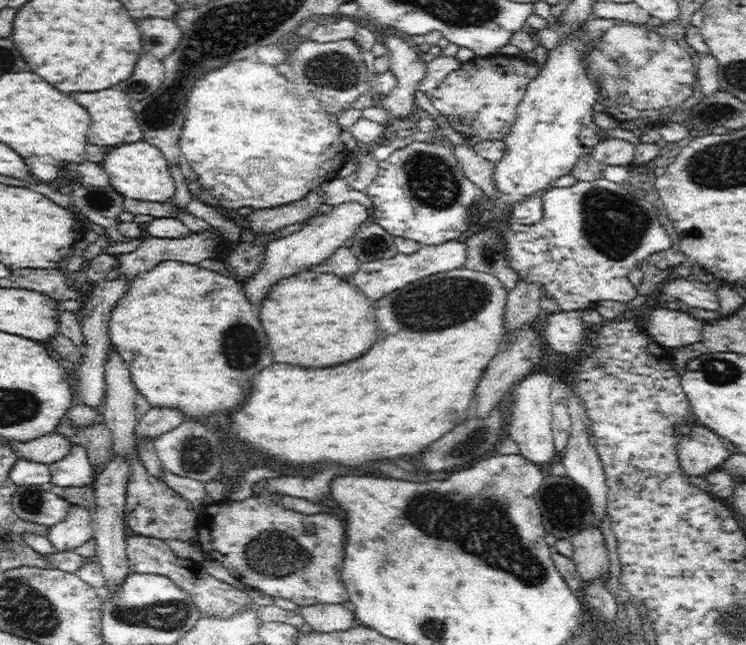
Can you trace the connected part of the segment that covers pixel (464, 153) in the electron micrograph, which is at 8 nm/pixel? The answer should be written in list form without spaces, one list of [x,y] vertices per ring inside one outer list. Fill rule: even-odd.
[[[454,145],[454,155],[464,169],[465,176],[473,183],[478,185],[488,199],[494,198],[494,168],[495,163],[482,158],[472,146]]]

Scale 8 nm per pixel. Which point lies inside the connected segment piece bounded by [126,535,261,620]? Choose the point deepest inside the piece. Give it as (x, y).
(212, 597)

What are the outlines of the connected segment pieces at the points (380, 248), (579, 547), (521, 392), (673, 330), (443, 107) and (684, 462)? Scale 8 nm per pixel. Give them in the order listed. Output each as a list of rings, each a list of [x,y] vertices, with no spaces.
[[[366,220],[353,234],[351,249],[361,263],[388,259],[397,253],[394,238],[376,221]]]
[[[592,524],[570,539],[573,544],[571,559],[584,585],[609,572],[608,549],[600,527]]]
[[[536,371],[526,376],[517,388],[512,391],[514,402],[511,416],[506,426],[505,435],[518,445],[520,454],[534,462],[534,464],[546,464],[557,459],[551,422],[553,418],[553,403],[550,401],[550,392],[553,379],[551,375],[543,371]]]
[[[667,307],[656,308],[646,318],[647,333],[666,349],[694,344],[702,338],[703,326],[707,323],[694,314]]]
[[[476,55],[446,75],[435,89],[427,93],[427,97],[465,139],[479,136],[482,141],[500,140],[508,136],[511,126],[514,126],[517,106],[524,98],[528,83],[538,71],[538,65],[527,63],[517,56]]]
[[[694,421],[685,430],[678,432],[678,462],[688,475],[704,476],[728,458],[728,450],[712,430]]]

